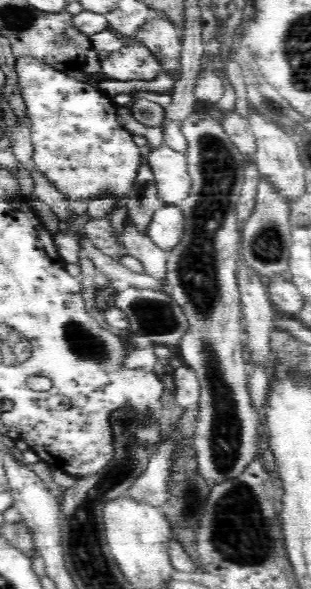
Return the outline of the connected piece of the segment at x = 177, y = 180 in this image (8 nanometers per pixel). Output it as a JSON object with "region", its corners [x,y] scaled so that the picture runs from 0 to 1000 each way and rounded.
{"region":[[[540,250],[489,253],[476,263],[511,338],[534,346],[569,346],[598,338],[614,321],[608,275],[598,265]]]}

